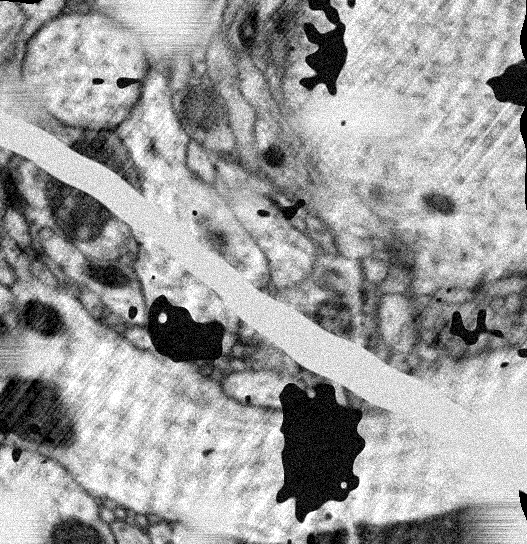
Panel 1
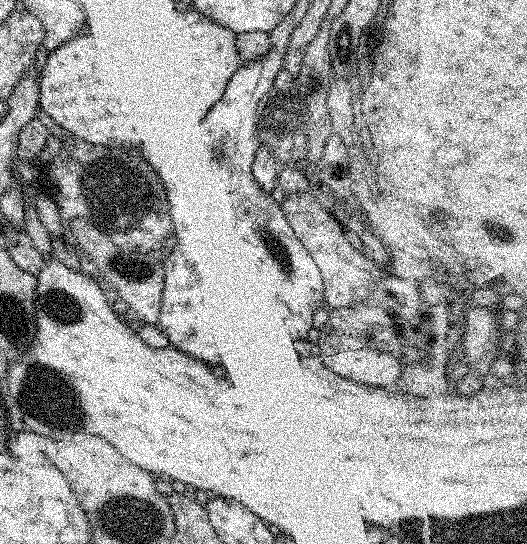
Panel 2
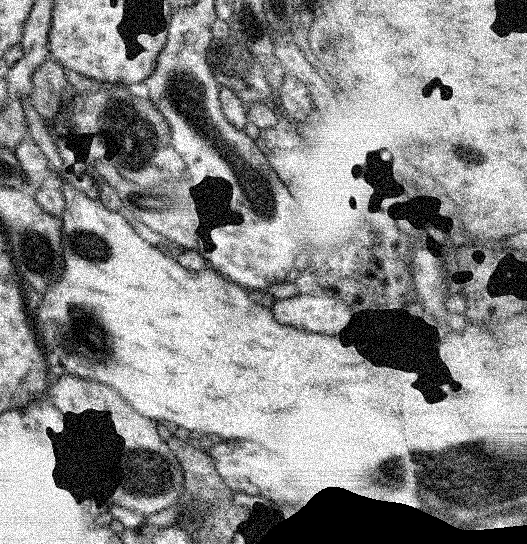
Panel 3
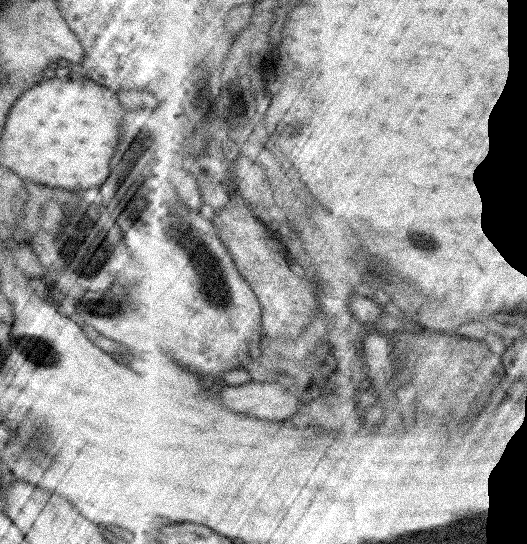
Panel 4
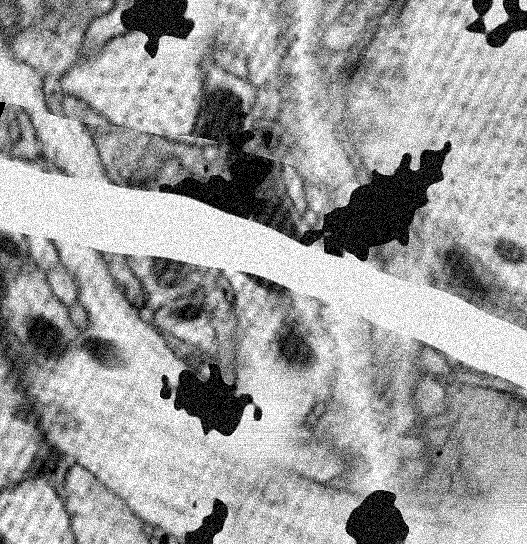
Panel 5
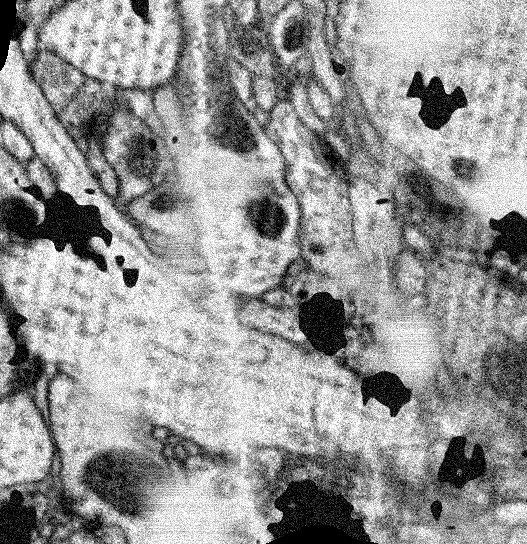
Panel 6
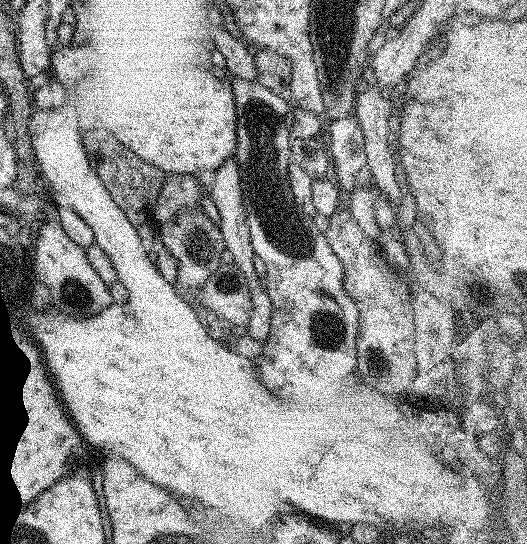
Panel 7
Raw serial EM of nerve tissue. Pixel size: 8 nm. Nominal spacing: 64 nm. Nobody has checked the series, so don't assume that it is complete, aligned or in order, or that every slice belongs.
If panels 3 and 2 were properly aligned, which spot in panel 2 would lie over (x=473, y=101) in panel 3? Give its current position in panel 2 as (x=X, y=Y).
(x=505, y=180)

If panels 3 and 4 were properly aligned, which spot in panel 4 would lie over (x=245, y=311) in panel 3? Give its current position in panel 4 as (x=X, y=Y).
(x=197, y=395)

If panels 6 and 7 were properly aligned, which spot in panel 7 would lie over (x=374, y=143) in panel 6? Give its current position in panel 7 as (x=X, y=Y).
(x=435, y=253)

